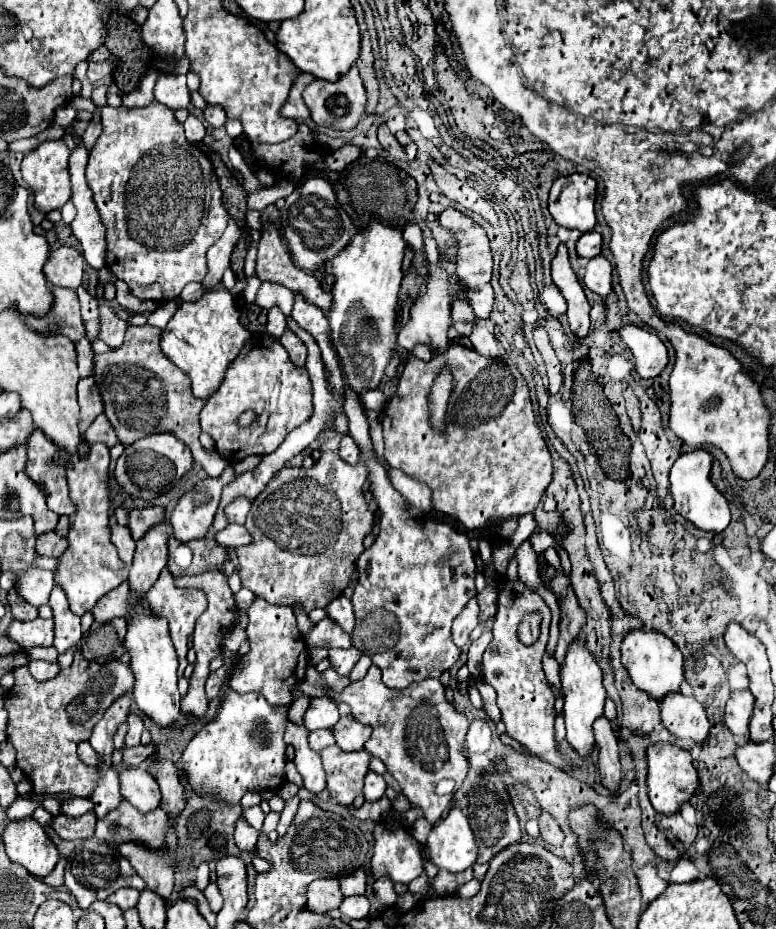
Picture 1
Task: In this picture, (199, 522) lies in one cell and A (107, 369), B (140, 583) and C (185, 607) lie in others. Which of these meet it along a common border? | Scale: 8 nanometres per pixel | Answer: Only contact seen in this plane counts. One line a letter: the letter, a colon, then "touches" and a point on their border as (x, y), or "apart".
A: touches (219, 475)
B: touches (169, 526)
C: apart

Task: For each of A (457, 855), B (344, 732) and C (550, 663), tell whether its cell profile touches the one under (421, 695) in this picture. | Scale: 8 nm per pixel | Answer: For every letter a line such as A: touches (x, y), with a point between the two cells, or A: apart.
A: touches (442, 816)
B: touches (359, 721)
C: apart

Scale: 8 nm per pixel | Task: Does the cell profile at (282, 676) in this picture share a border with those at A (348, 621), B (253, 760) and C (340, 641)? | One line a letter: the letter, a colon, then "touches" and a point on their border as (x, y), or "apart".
A: apart
B: touches (261, 695)
C: touches (305, 643)

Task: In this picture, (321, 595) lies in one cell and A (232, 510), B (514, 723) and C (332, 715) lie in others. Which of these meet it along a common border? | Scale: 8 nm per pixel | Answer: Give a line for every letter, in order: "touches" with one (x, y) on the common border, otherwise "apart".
A: touches (248, 512)
B: apart
C: apart

